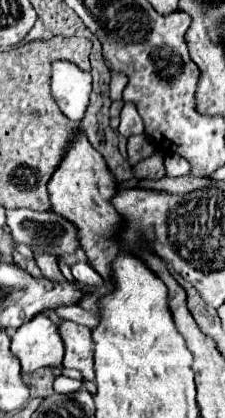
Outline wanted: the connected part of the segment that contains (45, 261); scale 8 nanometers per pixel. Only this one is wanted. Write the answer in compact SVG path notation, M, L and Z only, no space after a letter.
M33 251L33 255L35 255L35 261L37 261L37 265L39 265L39 269L41 269L41 273L47 277L47 279L51 279L51 281L65 281L65 277L61 275L61 271L59 271L59 267L57 267L57 259L55 259L55 255L47 255L47 253L41 253L41 251Z

